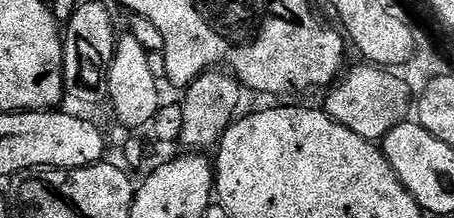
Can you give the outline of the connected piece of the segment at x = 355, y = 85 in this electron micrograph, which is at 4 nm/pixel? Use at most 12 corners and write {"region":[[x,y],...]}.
{"region":[[370,63],[330,86],[325,112],[382,142],[412,108],[398,72]]}

